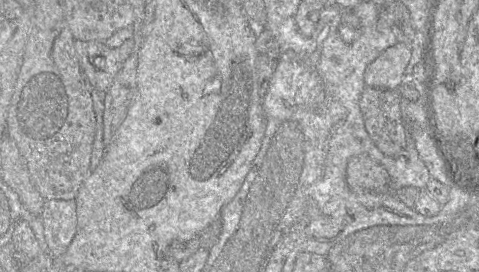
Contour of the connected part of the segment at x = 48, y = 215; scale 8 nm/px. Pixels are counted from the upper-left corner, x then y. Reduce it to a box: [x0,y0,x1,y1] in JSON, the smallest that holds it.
[40,200,77,256]

